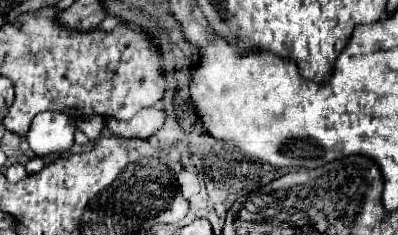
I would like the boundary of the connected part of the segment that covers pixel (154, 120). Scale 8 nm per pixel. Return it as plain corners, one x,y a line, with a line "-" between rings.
149,107
149,109
143,109
141,113
137,113
133,119
129,121
117,121
117,119
111,119
107,117
107,129
115,135
121,135
121,137
151,137
153,133
157,133
163,123
167,119
167,111
161,109
161,107

